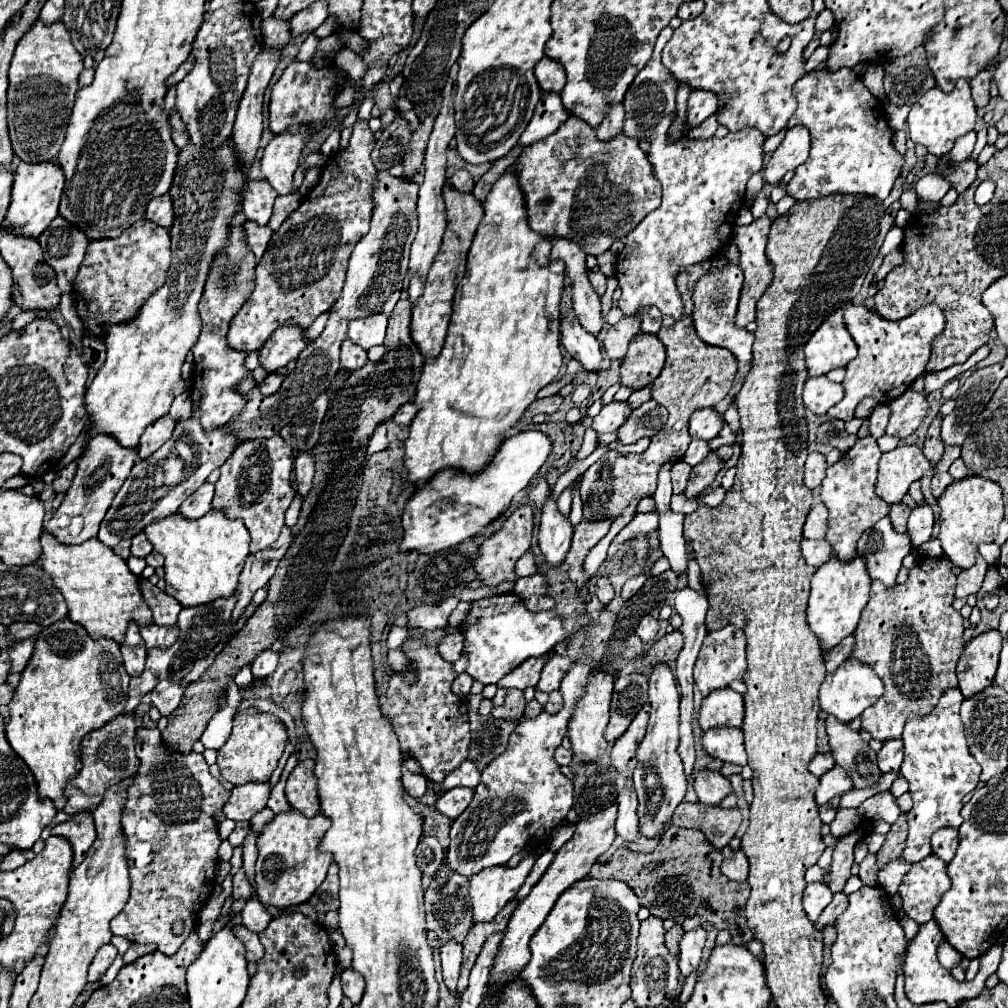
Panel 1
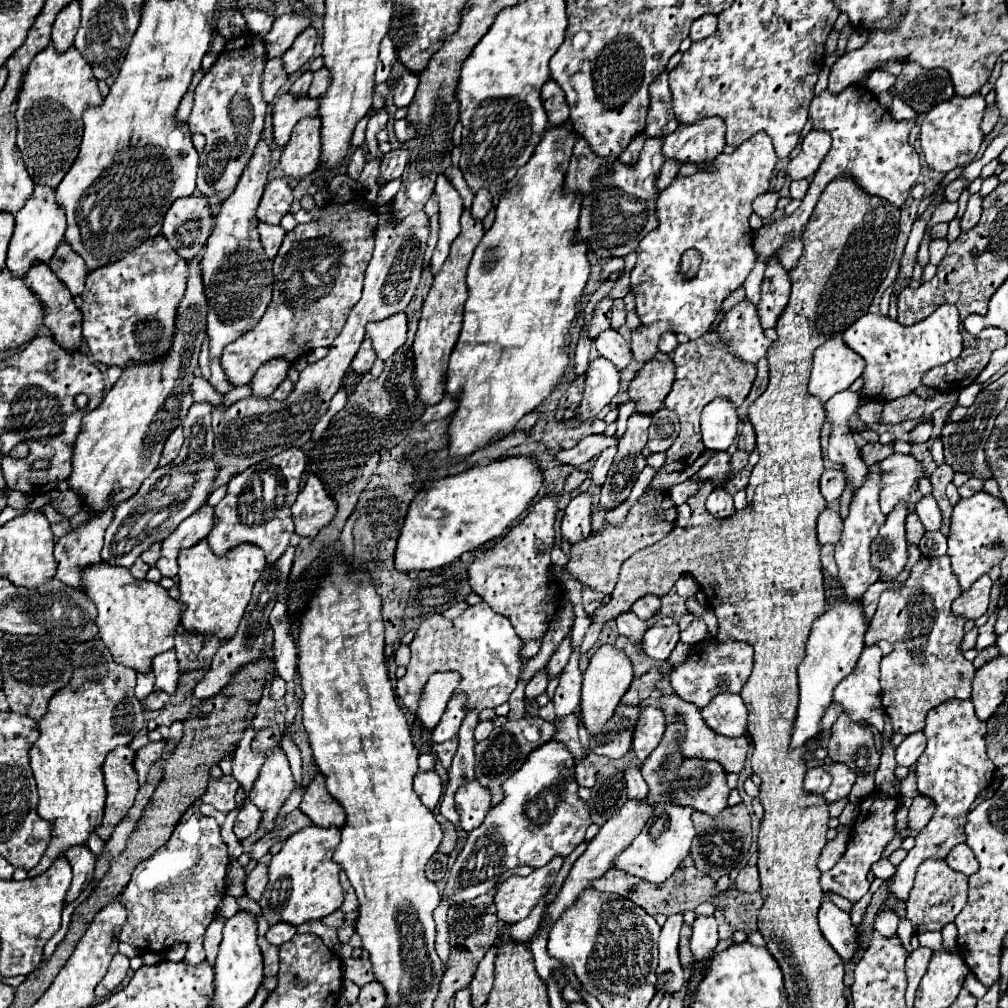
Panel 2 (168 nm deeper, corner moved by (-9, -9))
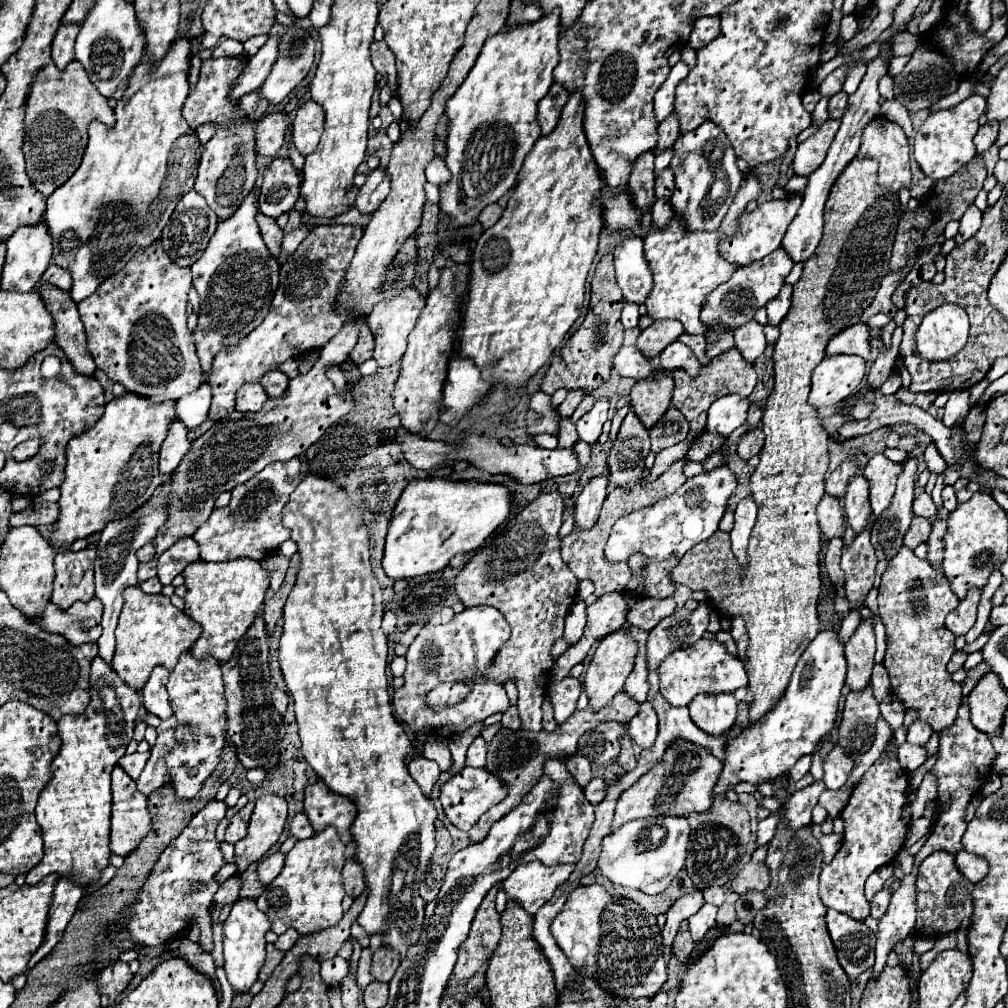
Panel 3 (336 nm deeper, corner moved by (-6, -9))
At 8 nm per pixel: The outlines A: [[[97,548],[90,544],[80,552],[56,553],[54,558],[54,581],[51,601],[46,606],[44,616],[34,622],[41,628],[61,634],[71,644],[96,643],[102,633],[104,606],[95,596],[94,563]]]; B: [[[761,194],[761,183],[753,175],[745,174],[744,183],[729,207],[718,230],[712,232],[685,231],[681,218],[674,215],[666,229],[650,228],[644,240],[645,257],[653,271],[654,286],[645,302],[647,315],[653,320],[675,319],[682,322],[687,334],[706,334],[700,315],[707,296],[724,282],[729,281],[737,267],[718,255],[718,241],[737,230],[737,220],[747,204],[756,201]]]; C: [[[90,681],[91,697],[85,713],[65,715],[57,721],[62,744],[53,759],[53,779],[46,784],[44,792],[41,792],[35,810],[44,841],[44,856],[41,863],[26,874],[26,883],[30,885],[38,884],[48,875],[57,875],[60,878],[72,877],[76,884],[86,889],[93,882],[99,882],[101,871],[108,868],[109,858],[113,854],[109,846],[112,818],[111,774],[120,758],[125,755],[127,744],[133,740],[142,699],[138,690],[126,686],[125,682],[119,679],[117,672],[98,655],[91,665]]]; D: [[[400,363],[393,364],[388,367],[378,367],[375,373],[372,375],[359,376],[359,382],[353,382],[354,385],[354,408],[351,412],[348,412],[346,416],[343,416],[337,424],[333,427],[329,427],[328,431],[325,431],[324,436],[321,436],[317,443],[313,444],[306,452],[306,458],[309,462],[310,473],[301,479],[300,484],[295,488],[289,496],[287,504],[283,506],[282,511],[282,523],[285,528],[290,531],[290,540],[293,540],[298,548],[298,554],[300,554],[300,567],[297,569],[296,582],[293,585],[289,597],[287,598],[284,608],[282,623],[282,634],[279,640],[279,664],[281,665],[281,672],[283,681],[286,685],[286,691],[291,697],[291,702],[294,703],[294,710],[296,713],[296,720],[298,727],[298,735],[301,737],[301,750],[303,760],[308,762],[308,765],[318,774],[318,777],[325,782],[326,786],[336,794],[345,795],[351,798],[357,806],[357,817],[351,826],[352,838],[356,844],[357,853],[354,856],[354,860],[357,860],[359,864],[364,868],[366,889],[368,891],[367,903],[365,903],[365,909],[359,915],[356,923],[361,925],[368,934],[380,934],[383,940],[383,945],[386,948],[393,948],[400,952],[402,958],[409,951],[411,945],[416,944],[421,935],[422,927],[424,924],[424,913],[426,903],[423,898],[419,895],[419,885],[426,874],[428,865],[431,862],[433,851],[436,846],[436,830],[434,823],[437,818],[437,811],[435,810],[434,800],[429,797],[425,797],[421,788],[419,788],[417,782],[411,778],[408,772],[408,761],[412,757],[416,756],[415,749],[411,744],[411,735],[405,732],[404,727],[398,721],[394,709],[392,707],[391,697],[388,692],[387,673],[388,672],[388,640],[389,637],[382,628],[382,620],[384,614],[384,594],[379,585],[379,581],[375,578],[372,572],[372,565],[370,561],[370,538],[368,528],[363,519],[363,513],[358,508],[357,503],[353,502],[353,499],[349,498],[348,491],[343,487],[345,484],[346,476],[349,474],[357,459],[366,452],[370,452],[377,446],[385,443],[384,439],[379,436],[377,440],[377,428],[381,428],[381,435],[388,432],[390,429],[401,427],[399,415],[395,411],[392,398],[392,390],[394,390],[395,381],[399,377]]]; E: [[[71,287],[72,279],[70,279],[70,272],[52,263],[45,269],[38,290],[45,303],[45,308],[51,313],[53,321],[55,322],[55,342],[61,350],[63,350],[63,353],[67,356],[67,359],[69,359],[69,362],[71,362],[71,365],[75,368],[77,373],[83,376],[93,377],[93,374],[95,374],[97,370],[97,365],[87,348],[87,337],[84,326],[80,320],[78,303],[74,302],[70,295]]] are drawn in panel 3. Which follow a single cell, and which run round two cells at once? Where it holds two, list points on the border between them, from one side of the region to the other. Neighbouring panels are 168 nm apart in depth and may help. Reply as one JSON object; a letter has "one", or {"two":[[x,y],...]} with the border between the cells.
{"A":{"two":[[95,598],[92,597],[87,601],[74,602],[66,609],[60,609],[50,602]]},"B":"one","C":"one","D":{"two":[[310,473],[331,479],[342,486]]},"E":{"two":[[39,287],[45,284],[69,291]]}}

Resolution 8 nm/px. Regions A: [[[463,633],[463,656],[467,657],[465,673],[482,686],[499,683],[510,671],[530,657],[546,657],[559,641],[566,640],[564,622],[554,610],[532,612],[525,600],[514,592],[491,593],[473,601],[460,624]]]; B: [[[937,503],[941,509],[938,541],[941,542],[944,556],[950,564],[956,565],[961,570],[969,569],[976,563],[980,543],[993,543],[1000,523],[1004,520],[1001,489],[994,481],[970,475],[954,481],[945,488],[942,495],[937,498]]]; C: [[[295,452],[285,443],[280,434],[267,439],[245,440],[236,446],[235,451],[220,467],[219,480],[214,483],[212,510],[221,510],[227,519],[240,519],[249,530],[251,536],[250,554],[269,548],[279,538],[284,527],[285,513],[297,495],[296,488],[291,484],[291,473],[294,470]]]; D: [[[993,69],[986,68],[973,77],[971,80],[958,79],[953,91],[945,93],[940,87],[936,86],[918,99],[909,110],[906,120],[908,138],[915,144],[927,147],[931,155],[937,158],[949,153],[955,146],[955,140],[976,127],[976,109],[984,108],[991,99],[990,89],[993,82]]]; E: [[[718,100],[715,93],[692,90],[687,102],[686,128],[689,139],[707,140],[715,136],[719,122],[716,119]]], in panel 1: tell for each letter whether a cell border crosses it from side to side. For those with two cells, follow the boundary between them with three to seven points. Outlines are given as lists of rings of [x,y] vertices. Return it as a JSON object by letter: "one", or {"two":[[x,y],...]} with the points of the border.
{"A":"one","B":"one","C":"one","D":{"two":[[970,80],[971,97],[976,108]]},"E":{"two":[[715,115],[712,114],[694,128],[686,131]]}}

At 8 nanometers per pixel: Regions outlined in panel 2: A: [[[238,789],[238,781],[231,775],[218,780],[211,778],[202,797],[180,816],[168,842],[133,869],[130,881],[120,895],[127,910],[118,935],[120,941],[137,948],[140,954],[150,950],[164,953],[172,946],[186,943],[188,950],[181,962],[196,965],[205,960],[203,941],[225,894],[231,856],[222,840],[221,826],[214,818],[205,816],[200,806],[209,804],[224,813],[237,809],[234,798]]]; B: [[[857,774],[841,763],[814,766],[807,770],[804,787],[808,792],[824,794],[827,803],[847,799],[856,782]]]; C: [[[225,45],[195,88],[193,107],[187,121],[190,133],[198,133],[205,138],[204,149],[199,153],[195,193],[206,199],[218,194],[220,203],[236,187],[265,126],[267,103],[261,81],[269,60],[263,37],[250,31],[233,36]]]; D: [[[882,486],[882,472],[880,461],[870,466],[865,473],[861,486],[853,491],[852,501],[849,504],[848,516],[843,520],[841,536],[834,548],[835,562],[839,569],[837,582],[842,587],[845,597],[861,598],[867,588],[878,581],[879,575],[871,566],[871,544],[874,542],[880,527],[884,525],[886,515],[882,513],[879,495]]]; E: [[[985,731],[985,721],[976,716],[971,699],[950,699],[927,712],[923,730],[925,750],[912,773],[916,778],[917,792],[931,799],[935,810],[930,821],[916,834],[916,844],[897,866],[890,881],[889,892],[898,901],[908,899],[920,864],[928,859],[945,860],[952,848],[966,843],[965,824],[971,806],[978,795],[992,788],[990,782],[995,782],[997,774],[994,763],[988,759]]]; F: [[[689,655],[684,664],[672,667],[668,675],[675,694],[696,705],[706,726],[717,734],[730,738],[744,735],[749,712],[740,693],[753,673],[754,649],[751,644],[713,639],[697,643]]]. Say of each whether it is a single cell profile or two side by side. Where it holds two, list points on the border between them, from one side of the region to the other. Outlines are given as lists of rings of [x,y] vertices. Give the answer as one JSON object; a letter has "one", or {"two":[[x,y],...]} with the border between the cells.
{"A":"one","B":{"two":[[827,766],[826,768],[830,772],[832,779],[824,793]]},"C":"one","D":"one","E":"one","F":{"two":[[739,693],[720,692],[706,705],[698,708]]}}

